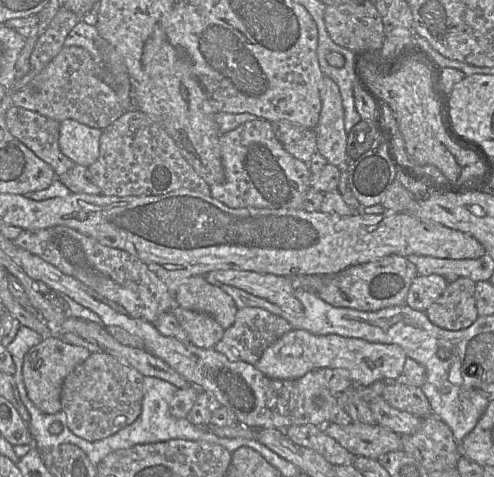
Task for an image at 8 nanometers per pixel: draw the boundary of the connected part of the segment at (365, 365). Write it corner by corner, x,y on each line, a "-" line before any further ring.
291,329
264,350
255,367
266,377
279,380
297,379
315,369
344,369
352,385
368,386
377,381
401,380
406,358
405,351
396,344
368,342
337,334
314,335
306,330

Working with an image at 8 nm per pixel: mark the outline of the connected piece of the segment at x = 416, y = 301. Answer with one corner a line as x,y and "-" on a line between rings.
417,275
408,290
405,303
414,310
425,312
447,285
448,281
441,275

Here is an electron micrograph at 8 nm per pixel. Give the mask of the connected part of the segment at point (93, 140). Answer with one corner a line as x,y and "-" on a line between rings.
66,119
60,122
60,150
76,165
89,167
98,159
102,133
101,129

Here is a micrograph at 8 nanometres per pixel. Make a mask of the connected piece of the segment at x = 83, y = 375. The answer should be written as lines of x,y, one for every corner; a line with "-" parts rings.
106,352
91,353
65,379
61,388
61,409
70,430
95,442
132,424
141,413
144,376

